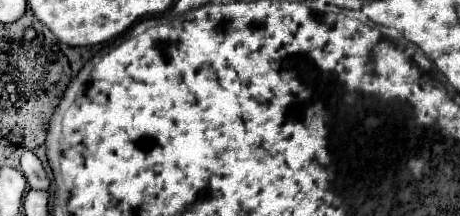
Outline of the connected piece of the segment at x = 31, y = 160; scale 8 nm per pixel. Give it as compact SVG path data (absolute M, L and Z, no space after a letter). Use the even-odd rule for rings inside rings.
M24 151L24 155L22 155L22 173L24 173L30 189L46 191L50 187L50 179L46 175L46 169L42 167L40 159L32 151Z

